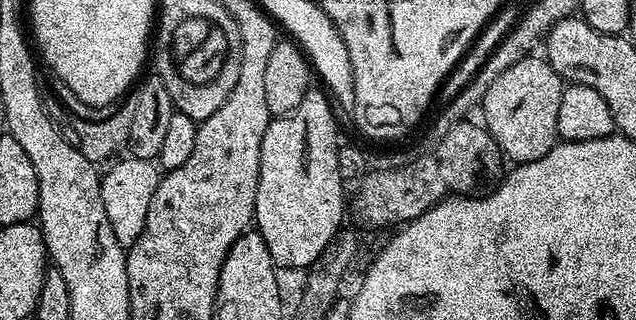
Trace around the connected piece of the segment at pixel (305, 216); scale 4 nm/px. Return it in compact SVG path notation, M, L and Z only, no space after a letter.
M325 91L322 92L306 92L296 110L273 117L268 130L264 130L260 146L260 170L253 223L256 225L256 231L267 243L268 252L275 265L282 270L305 270L312 262L316 262L316 258L324 254L324 246L328 246L328 242L332 242L334 235L343 227L342 215L345 212L347 215L348 212L348 192L346 196L345 190L342 189L344 181L337 170L337 152L340 145L338 124L334 121L333 110L330 109L331 97Z

